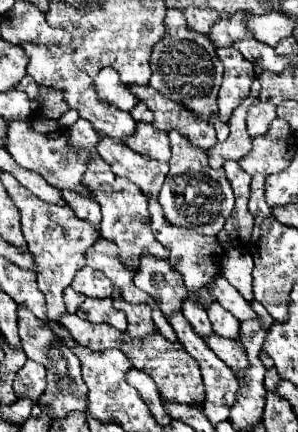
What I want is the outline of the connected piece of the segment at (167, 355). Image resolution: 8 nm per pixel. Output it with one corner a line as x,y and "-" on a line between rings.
67,314
67,320
63,320
63,326
71,332
73,338
77,338
77,340
87,338
85,346
91,350
97,350
97,352
107,350
107,348
121,350
137,370
143,370
145,374
149,374
155,380
159,394
165,402
191,404
191,400
203,400
203,380
201,380
199,366
195,364
195,360
191,356
187,356
187,350
179,342
177,344
167,342
161,334
147,336
147,340
131,338
125,332
111,328
109,324
93,324
93,322
77,318
75,314

